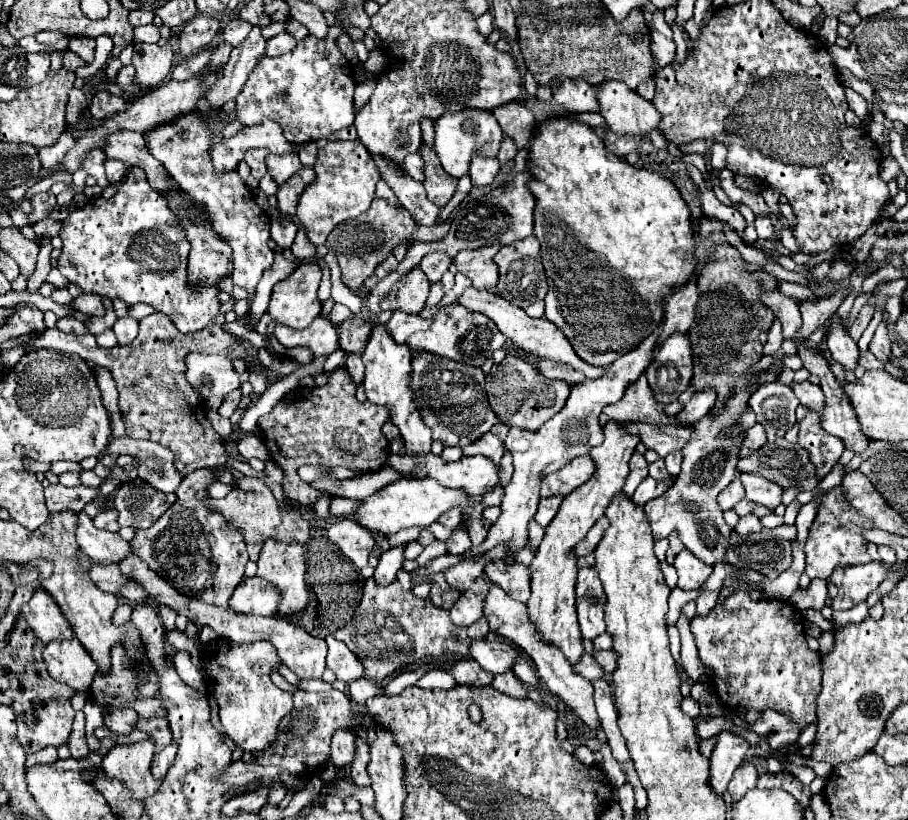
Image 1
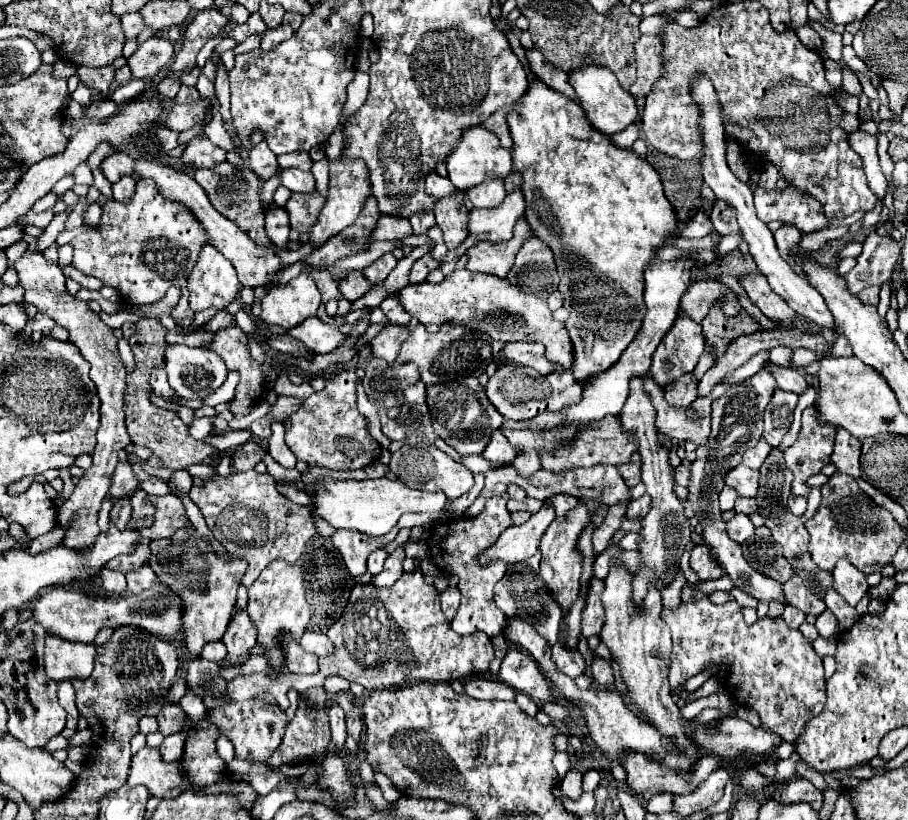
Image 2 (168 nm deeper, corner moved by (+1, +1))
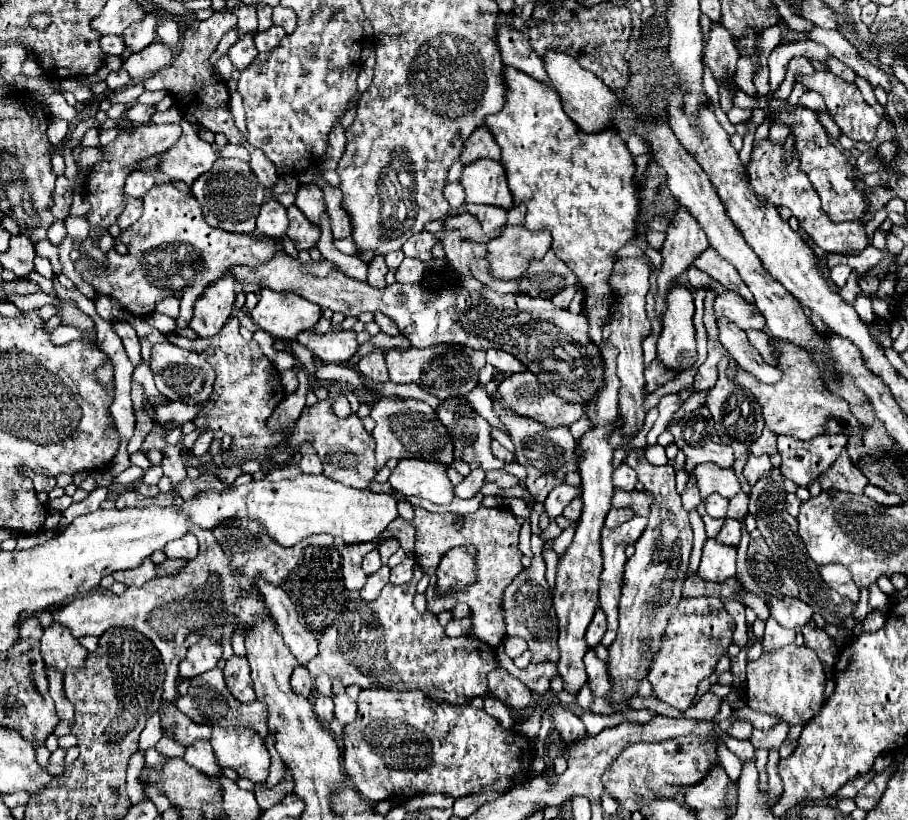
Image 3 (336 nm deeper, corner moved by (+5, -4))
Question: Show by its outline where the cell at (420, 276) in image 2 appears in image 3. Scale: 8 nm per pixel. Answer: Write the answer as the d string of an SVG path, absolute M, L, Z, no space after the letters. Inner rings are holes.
M404 257L404 261L400 263L396 271L396 281L398 283L420 283L424 279L424 273L426 273L426 265L420 259Z

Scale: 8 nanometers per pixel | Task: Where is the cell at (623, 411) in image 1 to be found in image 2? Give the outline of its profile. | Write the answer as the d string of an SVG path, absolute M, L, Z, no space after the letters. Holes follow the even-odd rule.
M644 378L644 382L658 412L656 416L658 432L678 442L688 440L694 442L696 446L704 446L710 436L710 412L712 412L710 404L714 398L722 396L726 386L716 386L708 396L696 398L690 408L672 408L666 404L664 392L654 380Z

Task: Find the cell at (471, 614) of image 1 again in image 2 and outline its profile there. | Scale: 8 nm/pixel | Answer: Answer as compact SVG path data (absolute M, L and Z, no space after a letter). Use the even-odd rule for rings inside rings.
M500 496L488 498L484 504L484 510L474 516L474 518L460 518L460 520L446 520L440 522L430 538L428 538L428 550L430 550L430 560L434 560L434 564L442 570L442 572L456 572L460 578L460 592L462 592L462 600L460 600L460 608L452 620L452 630L456 634L474 634L474 632L484 632L490 634L490 638L498 636L504 628L506 628L506 614L502 614L502 610L498 610L498 606L494 606L492 600L492 590L494 584L500 580L498 572L502 572L502 576L508 570L508 562L498 562L492 560L488 564L478 564L478 556L490 548L500 534L512 526L512 518L510 512L506 510L506 500Z

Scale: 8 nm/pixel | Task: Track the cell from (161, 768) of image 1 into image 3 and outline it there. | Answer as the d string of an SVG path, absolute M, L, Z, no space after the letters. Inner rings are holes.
M164 735L158 743L156 743L156 751L164 757L182 757L184 755L184 745L176 743L170 735Z

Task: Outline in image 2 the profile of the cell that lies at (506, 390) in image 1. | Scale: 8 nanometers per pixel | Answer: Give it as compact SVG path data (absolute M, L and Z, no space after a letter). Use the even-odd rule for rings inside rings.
M506 364L498 368L496 374L490 378L486 386L486 394L488 394L488 400L496 406L496 410L506 420L530 420L542 412L558 412L566 406L578 404L582 400L582 386L574 382L574 376L570 370L558 370L542 376L530 368Z

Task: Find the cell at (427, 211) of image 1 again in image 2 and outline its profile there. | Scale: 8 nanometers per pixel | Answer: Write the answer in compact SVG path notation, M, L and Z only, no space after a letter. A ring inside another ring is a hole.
M416 214L414 218L410 218L410 226L414 234L426 234L436 224L430 224L430 214Z

